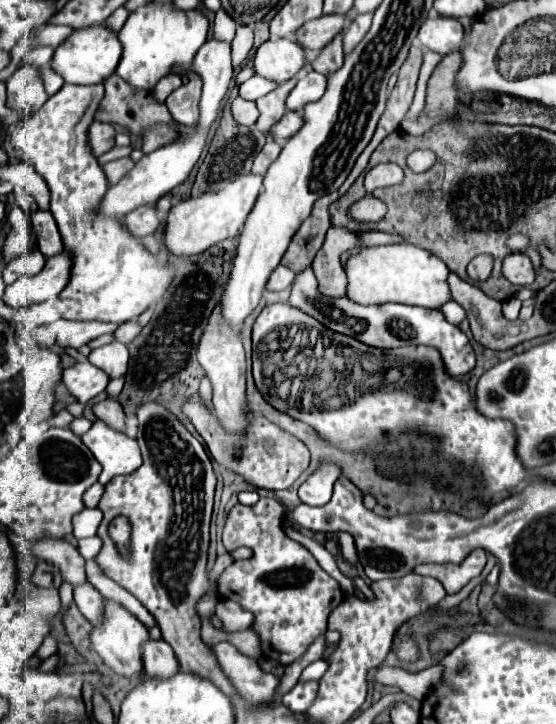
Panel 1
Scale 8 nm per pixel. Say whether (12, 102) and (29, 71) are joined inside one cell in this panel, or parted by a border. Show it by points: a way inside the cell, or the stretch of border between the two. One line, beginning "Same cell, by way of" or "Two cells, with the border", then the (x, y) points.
Same cell, by way of (16, 105), (21, 88)

